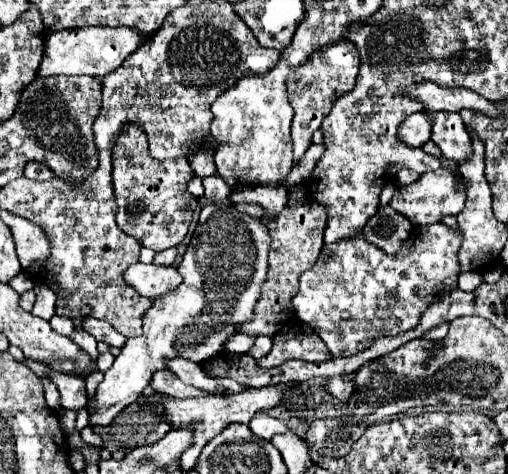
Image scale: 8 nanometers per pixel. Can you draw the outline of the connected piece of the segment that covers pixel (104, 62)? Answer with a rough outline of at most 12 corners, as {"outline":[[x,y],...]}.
{"outline":[[85,26],[45,40],[37,76],[113,72],[145,40]]}

